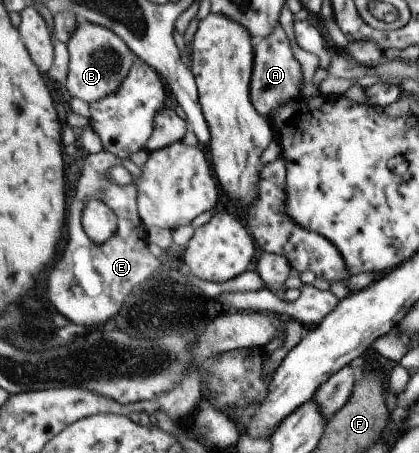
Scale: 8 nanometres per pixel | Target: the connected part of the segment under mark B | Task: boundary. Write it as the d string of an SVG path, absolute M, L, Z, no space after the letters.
M87 20L77 23L67 46L70 52L70 71L66 90L71 97L82 98L89 104L100 101L109 93L116 93L138 58L116 32Z

